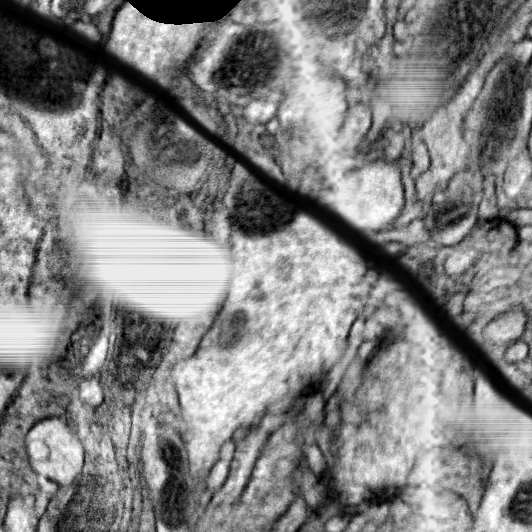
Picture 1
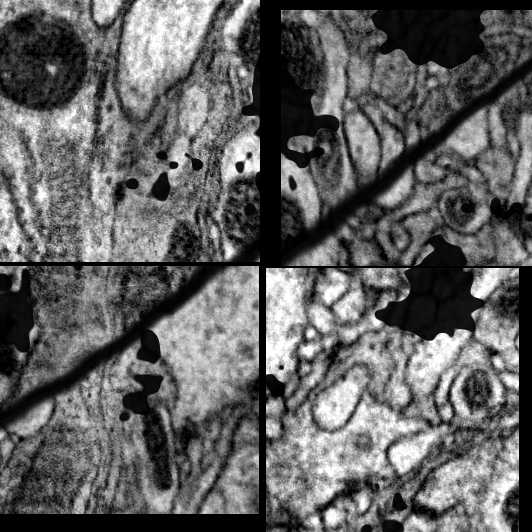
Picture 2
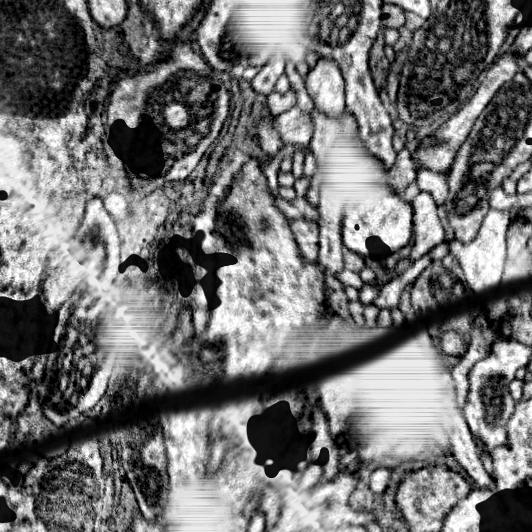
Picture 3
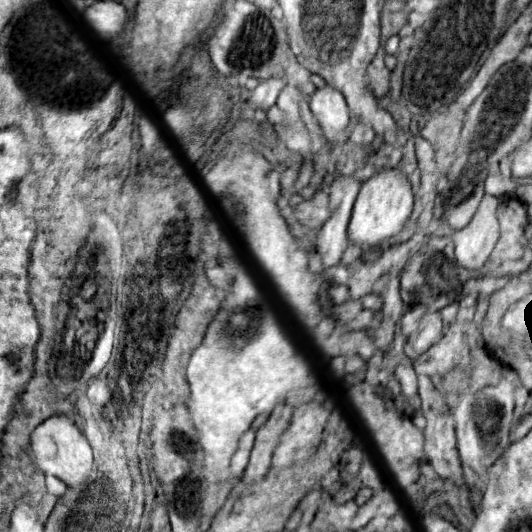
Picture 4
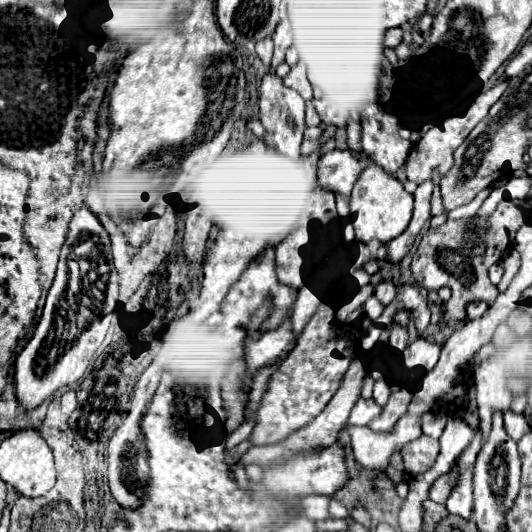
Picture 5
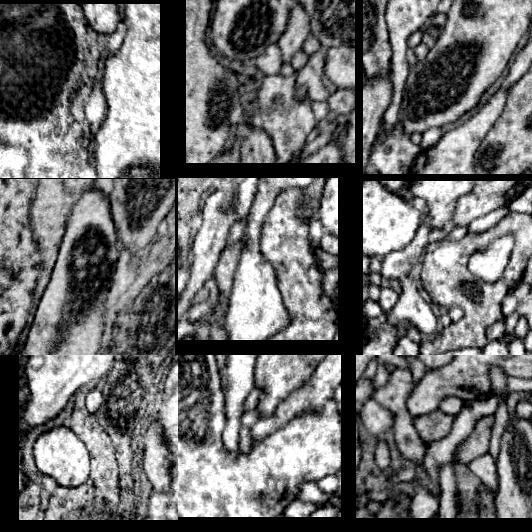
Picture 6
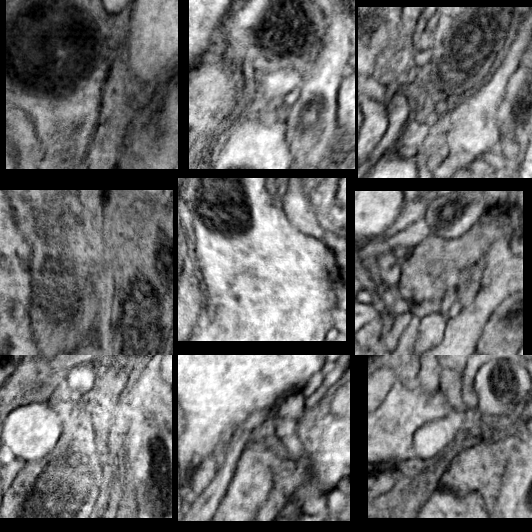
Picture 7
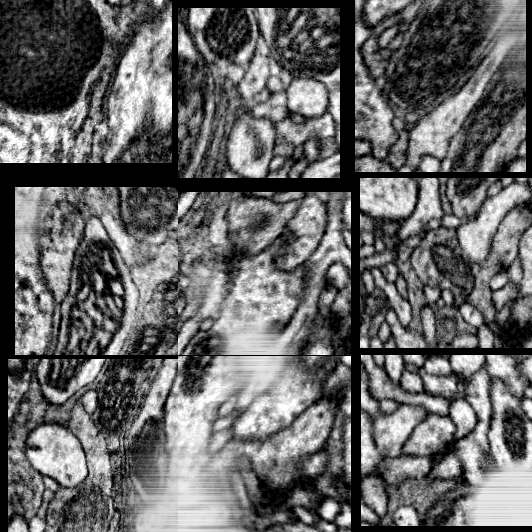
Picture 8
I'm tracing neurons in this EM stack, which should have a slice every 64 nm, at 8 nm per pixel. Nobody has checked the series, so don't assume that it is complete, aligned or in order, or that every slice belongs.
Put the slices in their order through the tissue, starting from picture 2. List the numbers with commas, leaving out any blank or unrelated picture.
2, 7, 1, 4, 3, 8, 5, 6

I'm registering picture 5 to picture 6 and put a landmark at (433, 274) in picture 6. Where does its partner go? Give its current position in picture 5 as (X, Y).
(425, 258)

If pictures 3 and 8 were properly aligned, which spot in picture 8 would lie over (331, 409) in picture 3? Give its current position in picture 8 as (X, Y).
(344, 451)

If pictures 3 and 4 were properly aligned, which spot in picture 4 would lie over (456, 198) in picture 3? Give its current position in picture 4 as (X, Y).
(453, 186)

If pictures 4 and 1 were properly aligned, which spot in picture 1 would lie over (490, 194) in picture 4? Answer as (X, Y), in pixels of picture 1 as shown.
(483, 218)

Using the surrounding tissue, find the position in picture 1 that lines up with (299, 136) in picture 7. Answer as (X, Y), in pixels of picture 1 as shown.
(288, 160)

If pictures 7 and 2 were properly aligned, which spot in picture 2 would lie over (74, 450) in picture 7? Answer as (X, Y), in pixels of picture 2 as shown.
(68, 428)

